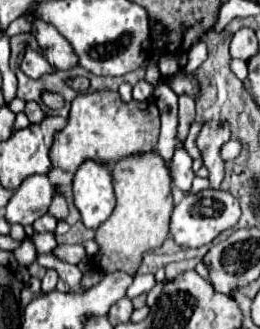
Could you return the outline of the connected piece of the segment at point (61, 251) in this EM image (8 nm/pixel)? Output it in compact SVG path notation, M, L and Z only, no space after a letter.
M58 245L52 254L57 258L74 265L78 264L87 256L83 245Z

